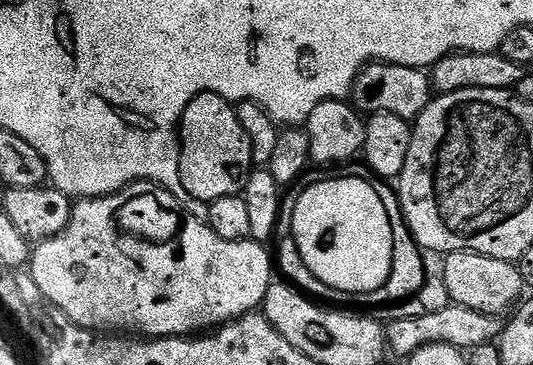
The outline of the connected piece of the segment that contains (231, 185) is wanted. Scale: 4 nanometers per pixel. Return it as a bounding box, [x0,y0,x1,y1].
[177,93,253,202]

